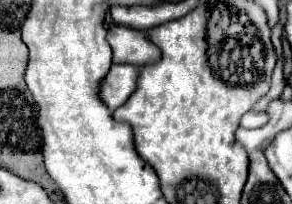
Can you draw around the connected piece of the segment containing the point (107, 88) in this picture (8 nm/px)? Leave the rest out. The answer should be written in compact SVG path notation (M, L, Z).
M111 65L109 73L99 85L99 95L111 111L121 107L129 99L129 95L135 91L137 73L139 69L133 65Z

